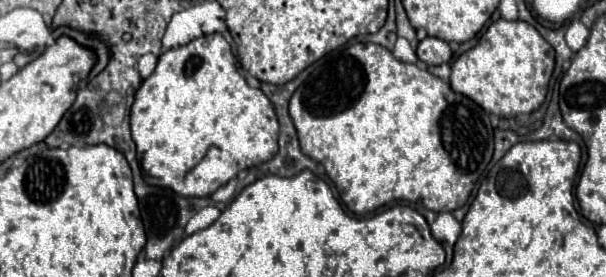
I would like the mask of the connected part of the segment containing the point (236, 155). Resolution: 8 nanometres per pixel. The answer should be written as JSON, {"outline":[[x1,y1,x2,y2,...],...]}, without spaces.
{"outline":[[219,33,193,39,159,57,155,71,143,79,141,87,135,91,135,101,131,105,131,135,137,145,145,181,149,185,169,187,183,197,207,197,229,179,235,179,239,171,273,159,279,149,279,123,271,101,261,89,247,85,237,69,231,45]]}

